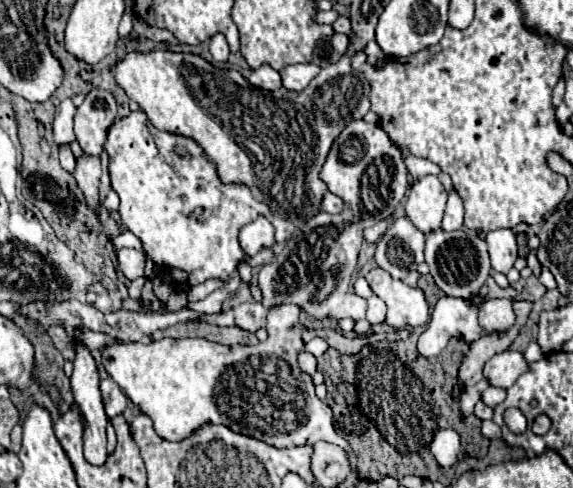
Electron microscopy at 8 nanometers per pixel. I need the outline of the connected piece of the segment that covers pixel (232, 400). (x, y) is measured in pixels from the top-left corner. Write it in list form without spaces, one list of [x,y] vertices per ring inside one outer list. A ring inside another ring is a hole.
[[[294,304],[274,306],[268,312],[268,338],[256,346],[224,346],[204,338],[162,338],[148,344],[142,342],[120,342],[106,346],[102,352],[102,364],[108,374],[116,380],[122,392],[154,422],[158,436],[170,442],[182,442],[192,436],[204,424],[222,424],[238,434],[252,436],[274,448],[294,448],[314,442],[332,442],[342,446],[354,466],[356,458],[344,438],[334,432],[332,410],[326,402],[318,400],[312,384],[312,376],[302,372],[298,366],[298,352],[304,342],[300,338],[300,308]]]

